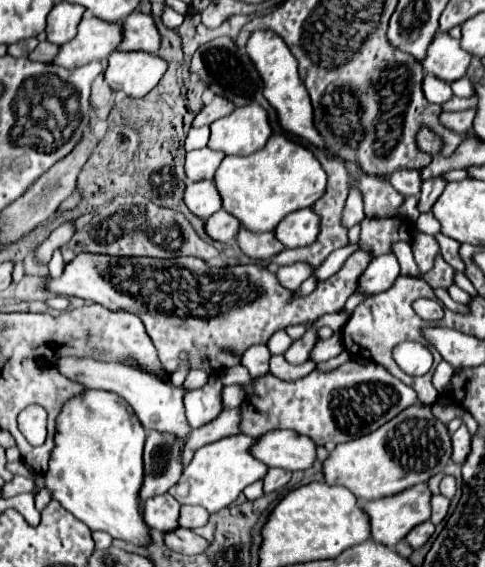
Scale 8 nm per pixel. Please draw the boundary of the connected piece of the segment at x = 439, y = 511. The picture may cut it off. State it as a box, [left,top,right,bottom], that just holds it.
[430,495,450,525]

